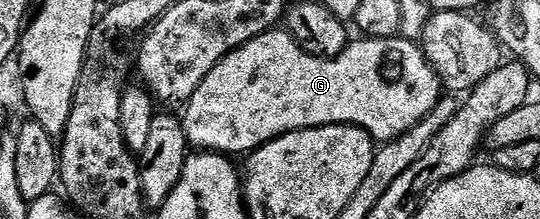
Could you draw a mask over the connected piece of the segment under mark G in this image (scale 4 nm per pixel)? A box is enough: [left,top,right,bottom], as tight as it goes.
[182,31,442,155]

